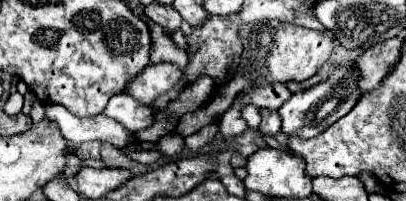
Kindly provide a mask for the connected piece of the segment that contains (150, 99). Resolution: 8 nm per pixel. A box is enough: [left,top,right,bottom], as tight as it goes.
[126,62,184,108]

